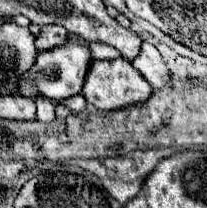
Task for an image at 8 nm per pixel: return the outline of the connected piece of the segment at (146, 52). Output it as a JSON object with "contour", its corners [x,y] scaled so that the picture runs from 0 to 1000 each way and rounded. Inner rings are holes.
{"contour":[[[691,207],[671,274],[633,303],[749,428],[797,418],[816,399],[816,322],[787,293],[778,255],[729,216],[729,207]]]}

